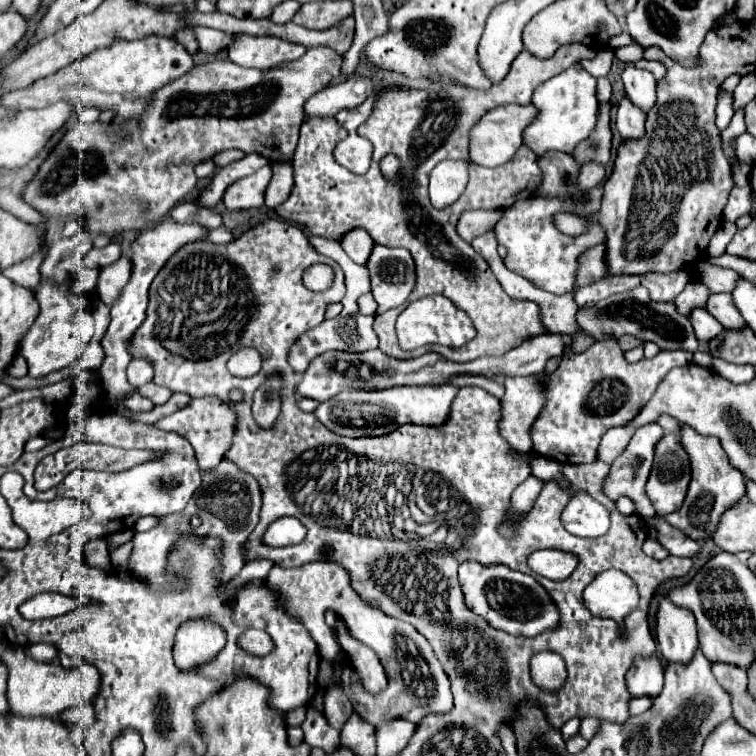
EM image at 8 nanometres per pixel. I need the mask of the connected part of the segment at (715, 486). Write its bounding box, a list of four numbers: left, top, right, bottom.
[665,425,745,541]

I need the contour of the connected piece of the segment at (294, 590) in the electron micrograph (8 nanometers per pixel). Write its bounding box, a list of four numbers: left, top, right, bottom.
[267,559,453,727]

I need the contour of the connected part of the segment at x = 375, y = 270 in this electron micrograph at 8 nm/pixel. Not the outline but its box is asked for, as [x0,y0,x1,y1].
[367,245,415,313]

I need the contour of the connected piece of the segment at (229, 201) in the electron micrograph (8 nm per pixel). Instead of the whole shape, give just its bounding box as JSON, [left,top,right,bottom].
[223,165,271,211]

